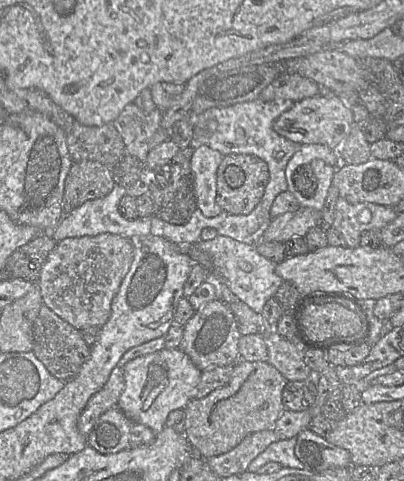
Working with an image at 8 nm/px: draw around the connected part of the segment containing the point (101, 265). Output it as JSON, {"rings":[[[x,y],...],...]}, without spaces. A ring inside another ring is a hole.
{"rings":[[[116,234],[64,238],[57,242],[44,262],[37,285],[42,302],[78,330],[101,327],[109,319],[111,303],[130,269],[134,240]]]}

